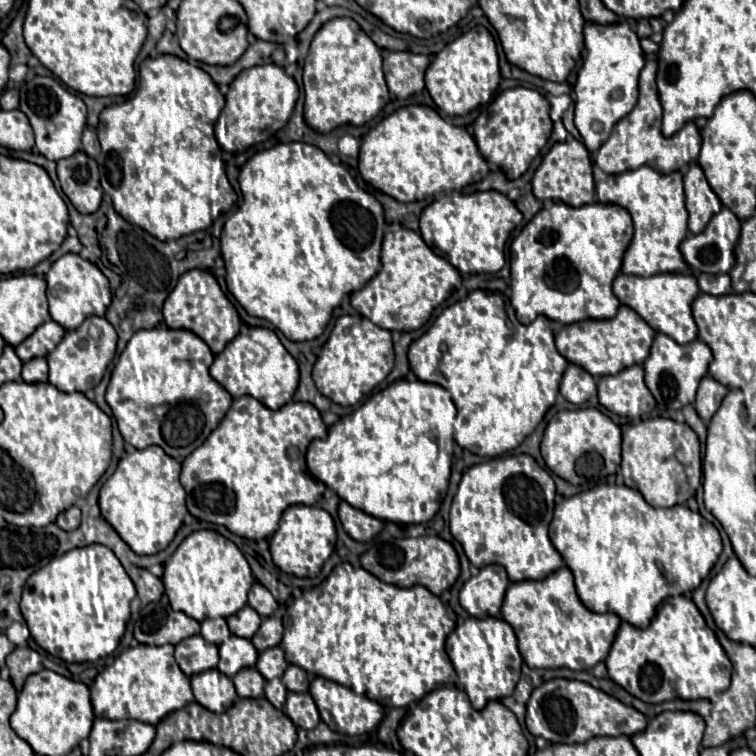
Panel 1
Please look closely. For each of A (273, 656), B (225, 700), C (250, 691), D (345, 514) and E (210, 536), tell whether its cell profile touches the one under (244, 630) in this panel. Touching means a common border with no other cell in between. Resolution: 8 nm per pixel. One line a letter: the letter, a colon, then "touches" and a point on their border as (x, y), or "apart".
A: apart
B: apart
C: apart
D: apart
E: touches (237, 611)

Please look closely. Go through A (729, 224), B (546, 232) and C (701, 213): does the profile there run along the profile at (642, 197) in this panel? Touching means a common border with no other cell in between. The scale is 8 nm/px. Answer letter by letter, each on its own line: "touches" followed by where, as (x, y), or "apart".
A: touches (683, 256)
B: touches (632, 226)
C: touches (685, 204)

